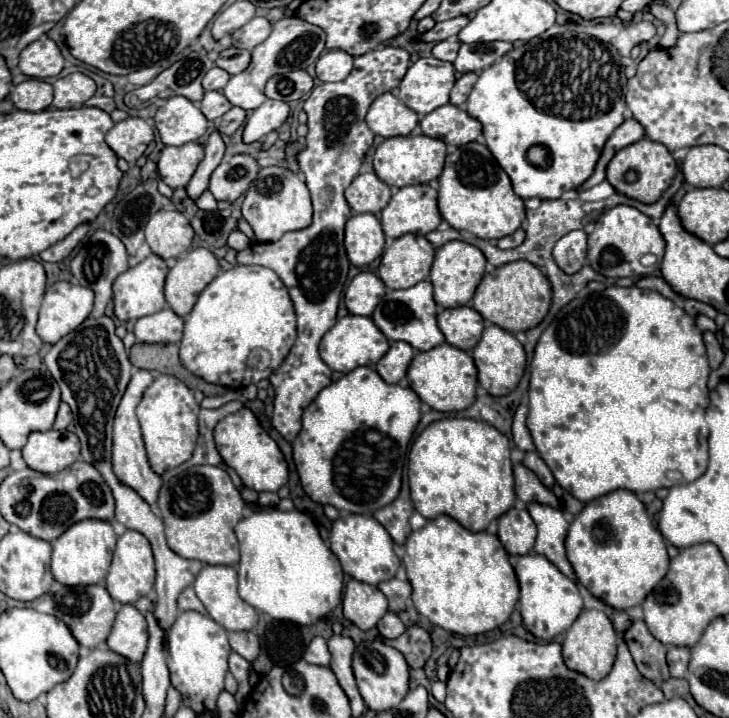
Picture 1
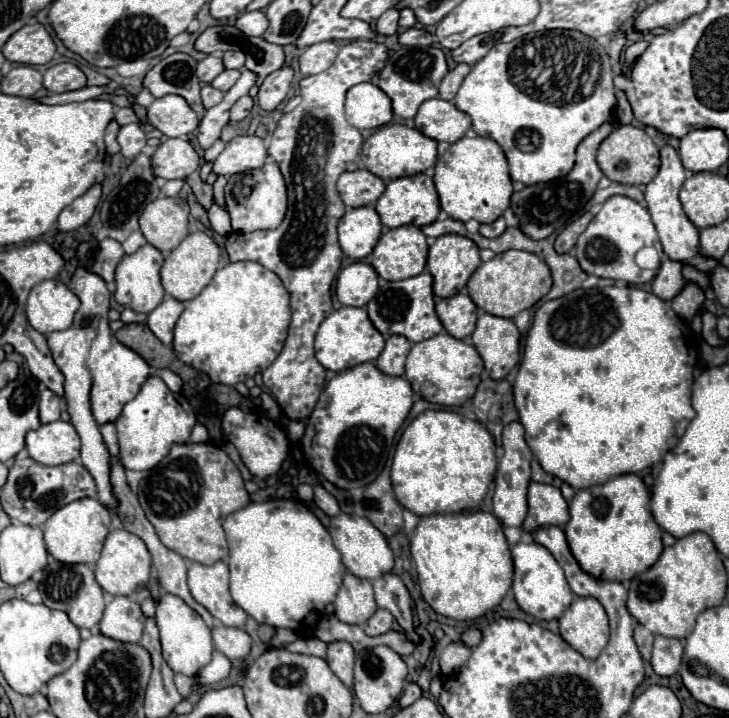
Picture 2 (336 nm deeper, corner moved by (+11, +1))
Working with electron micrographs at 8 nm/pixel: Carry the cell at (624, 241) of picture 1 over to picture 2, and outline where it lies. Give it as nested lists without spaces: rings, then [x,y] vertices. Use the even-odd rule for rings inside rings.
[[[611,196],[603,204],[603,208],[595,214],[587,230],[579,236],[575,250],[577,250],[579,264],[587,274],[595,274],[611,280],[625,280],[629,284],[645,284],[655,276],[655,272],[641,270],[635,264],[635,254],[643,246],[651,246],[657,242],[659,238],[651,222],[649,210],[627,196]]]

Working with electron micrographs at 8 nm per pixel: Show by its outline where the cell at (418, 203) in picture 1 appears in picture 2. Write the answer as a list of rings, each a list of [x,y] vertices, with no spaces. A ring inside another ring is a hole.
[[[415,174],[415,176],[403,176],[403,178],[391,180],[385,192],[381,194],[381,198],[377,200],[375,210],[387,228],[399,228],[403,224],[425,226],[435,222],[439,214],[439,196],[437,196],[433,178],[429,178],[427,174]]]

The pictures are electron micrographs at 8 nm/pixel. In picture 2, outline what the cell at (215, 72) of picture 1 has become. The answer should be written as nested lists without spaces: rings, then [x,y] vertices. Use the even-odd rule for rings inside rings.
[[[205,56],[199,64],[197,64],[197,76],[203,84],[209,84],[215,76],[219,76],[225,70],[223,60],[219,56]]]

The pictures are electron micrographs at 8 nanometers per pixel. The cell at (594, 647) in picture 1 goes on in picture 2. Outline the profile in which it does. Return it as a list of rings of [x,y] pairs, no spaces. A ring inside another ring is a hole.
[[[577,596],[559,618],[559,628],[563,640],[589,660],[595,660],[609,640],[609,620],[605,608],[591,596]]]

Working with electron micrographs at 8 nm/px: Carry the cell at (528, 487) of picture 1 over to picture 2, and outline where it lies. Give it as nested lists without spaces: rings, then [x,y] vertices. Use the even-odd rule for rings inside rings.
[[[531,482],[529,486],[529,514],[523,522],[523,532],[531,534],[533,530],[541,526],[559,526],[563,528],[569,520],[567,512],[567,502],[561,496],[559,488]]]

